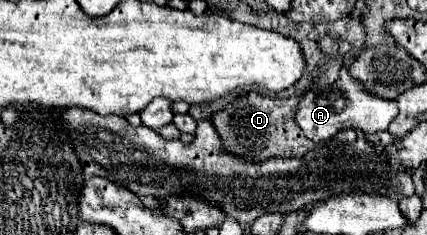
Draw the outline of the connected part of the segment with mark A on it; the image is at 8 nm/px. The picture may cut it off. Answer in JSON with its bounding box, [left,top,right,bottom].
[296,67,400,143]

